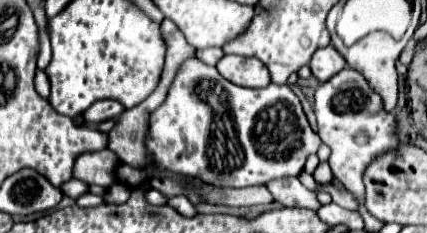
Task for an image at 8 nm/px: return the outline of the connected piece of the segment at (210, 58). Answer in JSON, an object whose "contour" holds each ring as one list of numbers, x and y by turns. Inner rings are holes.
{"contour":[[208,47,197,51,197,58,210,66,216,66,223,55,223,50,218,47]]}

